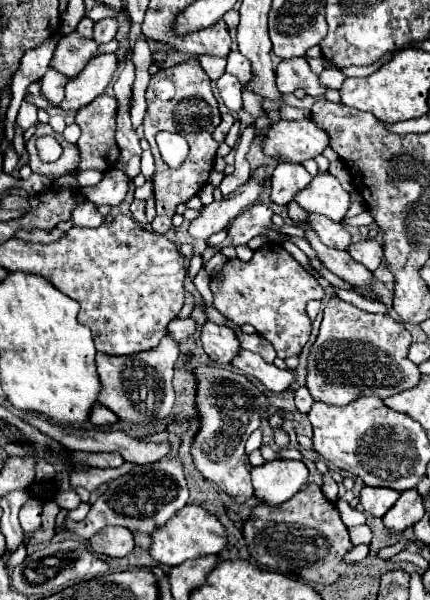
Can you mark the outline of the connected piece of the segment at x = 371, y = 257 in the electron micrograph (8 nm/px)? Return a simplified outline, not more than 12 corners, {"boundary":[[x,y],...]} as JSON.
{"boundary":[[370,239],[352,243],[348,253],[368,271],[384,259],[382,245]]}

